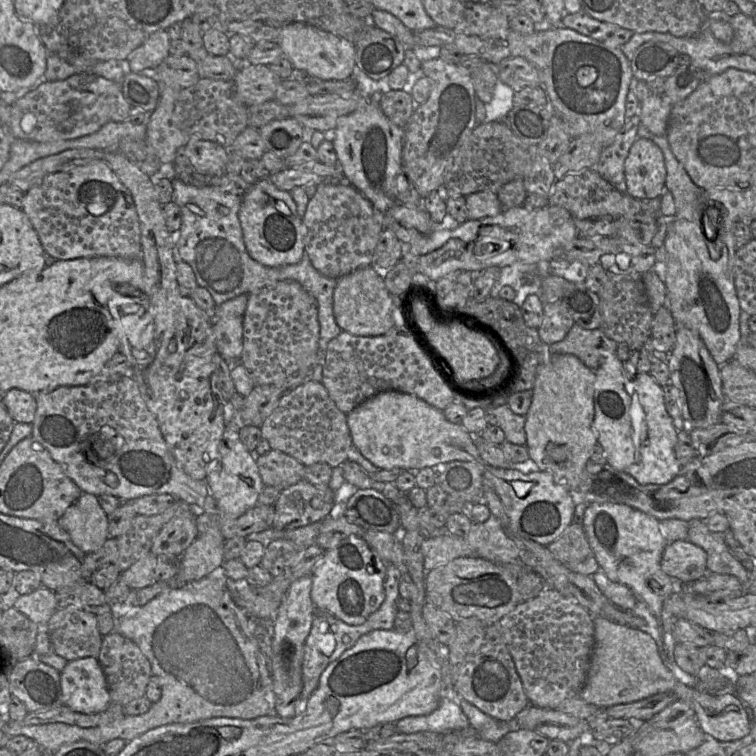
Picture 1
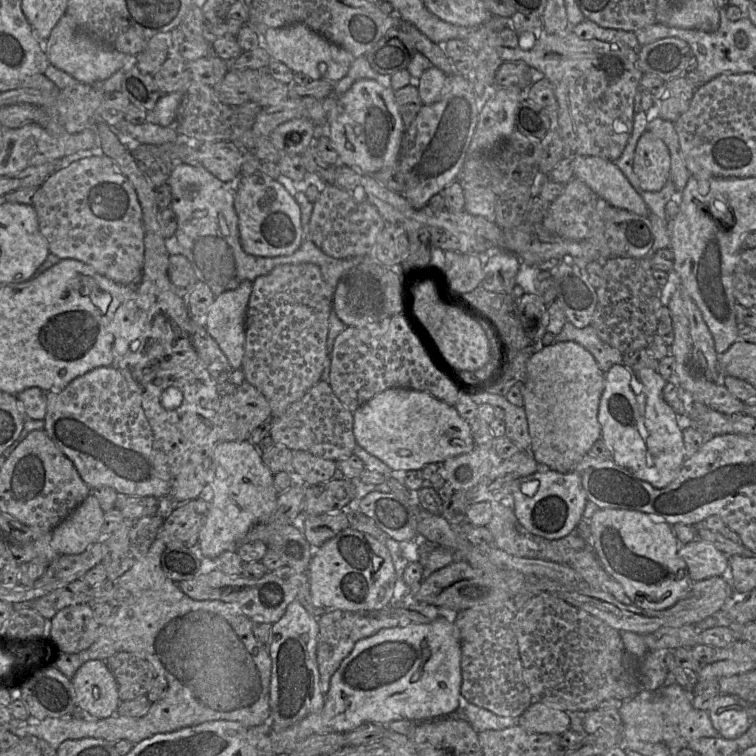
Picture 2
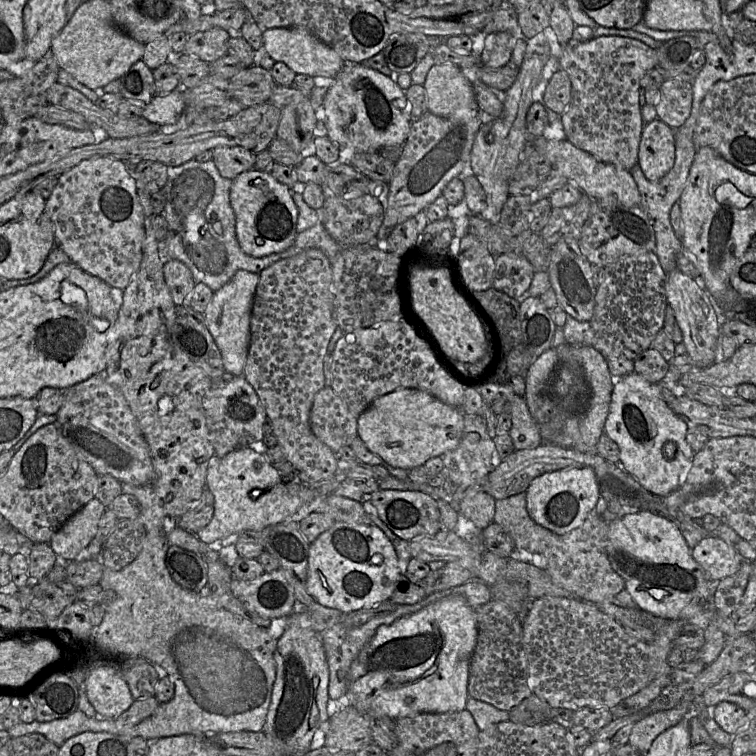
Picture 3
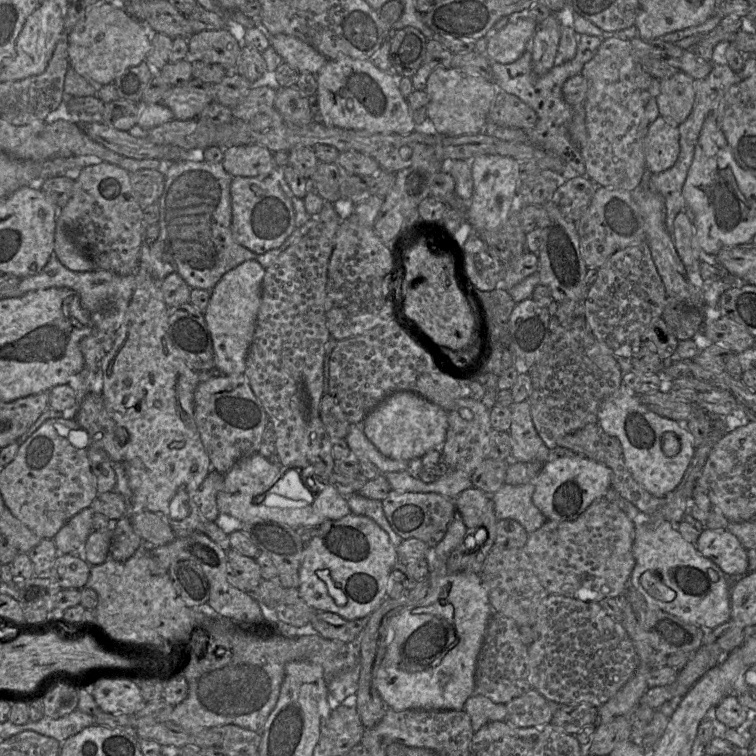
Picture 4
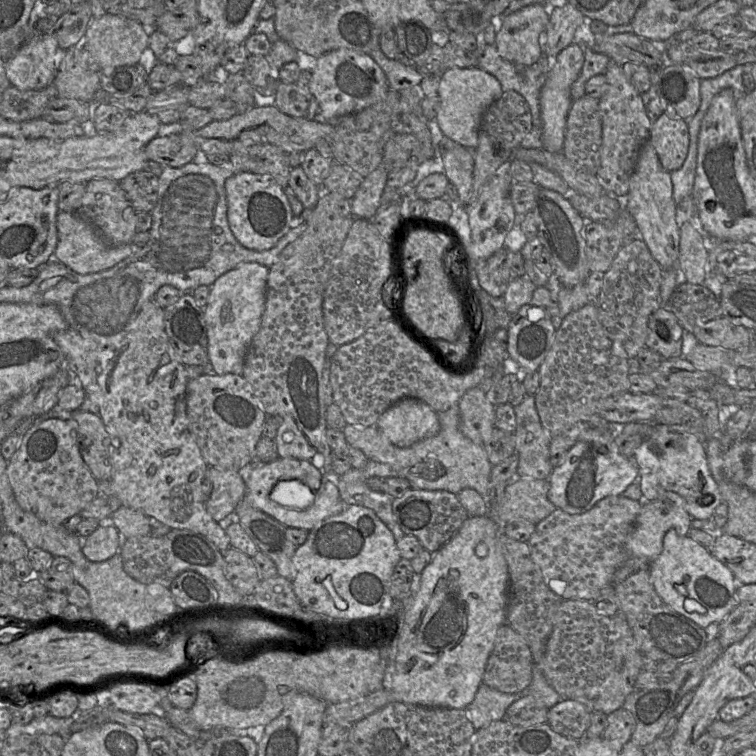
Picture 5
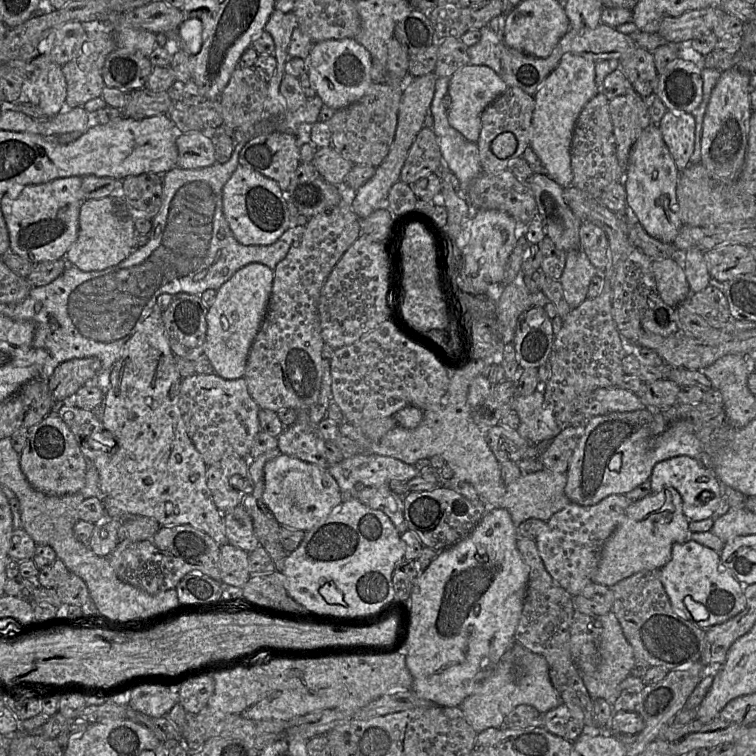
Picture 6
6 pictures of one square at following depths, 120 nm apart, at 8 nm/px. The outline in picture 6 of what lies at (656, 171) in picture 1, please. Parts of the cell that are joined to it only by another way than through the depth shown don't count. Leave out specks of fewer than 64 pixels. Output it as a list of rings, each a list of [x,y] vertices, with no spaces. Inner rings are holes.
[[[667,111],[658,124],[664,142],[679,171],[690,165],[696,121],[692,113]]]

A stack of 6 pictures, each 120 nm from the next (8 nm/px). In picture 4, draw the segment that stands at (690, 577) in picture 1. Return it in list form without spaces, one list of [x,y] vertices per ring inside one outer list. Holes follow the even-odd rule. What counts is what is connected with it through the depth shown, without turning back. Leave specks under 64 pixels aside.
[[[704,529],[695,544],[696,549],[730,577],[748,573],[747,551],[739,540],[725,530]]]

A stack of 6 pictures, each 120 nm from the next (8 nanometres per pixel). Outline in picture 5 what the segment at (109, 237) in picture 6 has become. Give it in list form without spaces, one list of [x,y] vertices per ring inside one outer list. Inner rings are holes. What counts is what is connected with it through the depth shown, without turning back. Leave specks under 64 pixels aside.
[[[60,211],[57,217],[58,244],[54,252],[57,261],[74,272],[87,275],[108,270],[128,258],[135,250],[133,243],[110,245],[98,233],[95,226],[75,211]]]

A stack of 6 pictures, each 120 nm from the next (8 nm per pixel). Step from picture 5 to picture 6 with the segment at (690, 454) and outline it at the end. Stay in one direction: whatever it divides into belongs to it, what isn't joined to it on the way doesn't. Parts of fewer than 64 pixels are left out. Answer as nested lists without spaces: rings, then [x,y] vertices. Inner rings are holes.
[[[686,455],[676,456],[658,462],[653,468],[649,481],[652,493],[658,493],[665,487],[675,488],[681,495],[683,512],[689,521],[714,518],[714,512],[718,507],[720,498],[724,494],[724,485],[714,474],[713,470],[705,467],[698,459]],[[703,491],[712,492],[714,495],[713,499],[707,503],[703,503],[700,499]]]

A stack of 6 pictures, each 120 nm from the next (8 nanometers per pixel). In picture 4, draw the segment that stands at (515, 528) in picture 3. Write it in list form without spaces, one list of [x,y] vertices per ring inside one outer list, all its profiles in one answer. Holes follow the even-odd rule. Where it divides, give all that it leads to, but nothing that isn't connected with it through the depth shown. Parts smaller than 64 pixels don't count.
[[[534,481],[522,485],[504,484],[493,495],[489,495],[497,520],[515,520],[529,535],[539,529],[547,518],[533,504],[534,490]]]

